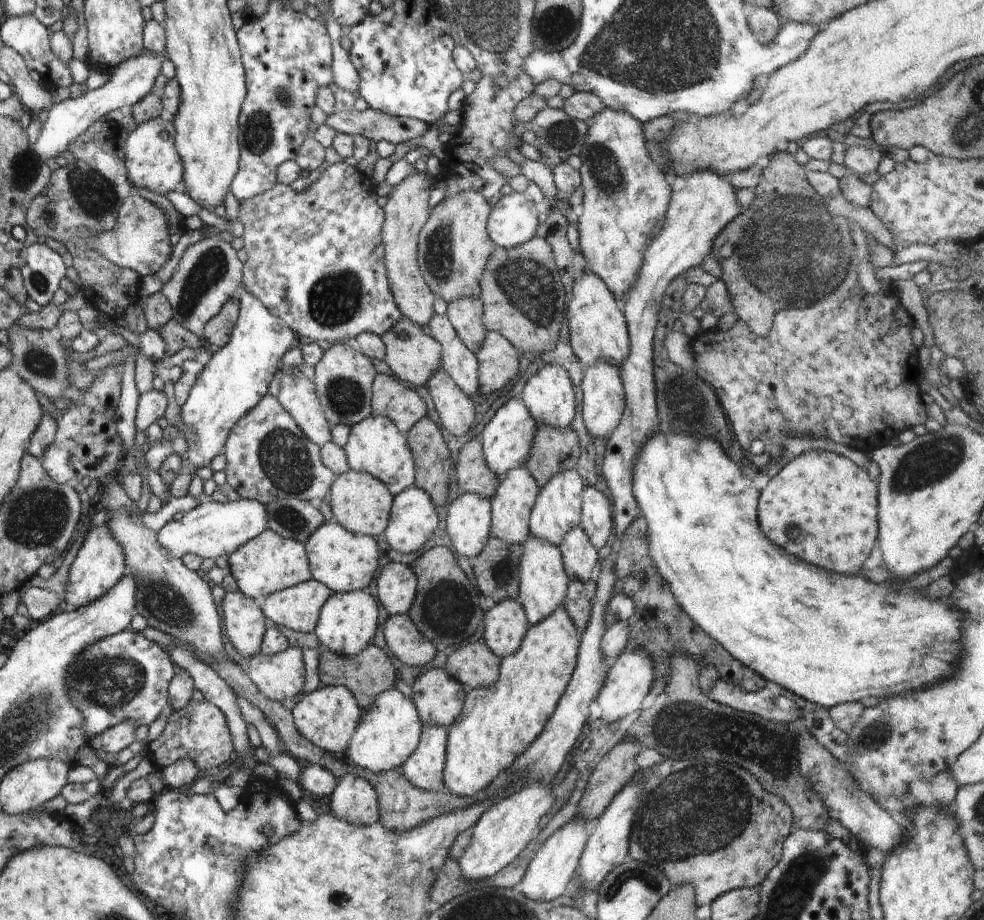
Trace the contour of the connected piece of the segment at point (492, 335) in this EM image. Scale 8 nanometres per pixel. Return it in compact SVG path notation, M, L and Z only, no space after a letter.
M487 331L479 352L475 353L478 362L478 383L483 396L502 390L512 380L519 368L518 350L498 332Z

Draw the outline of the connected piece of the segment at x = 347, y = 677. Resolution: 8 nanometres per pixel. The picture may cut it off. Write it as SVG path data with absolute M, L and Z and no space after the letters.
M368 644L358 655L349 657L322 648L318 652L319 678L322 685L343 685L348 688L361 710L368 708L385 691L397 686L395 669L390 658L380 648Z

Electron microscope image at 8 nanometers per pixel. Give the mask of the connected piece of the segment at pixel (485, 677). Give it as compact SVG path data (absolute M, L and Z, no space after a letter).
M481 639L466 643L448 654L445 669L468 691L495 684L499 678L500 662L501 658Z

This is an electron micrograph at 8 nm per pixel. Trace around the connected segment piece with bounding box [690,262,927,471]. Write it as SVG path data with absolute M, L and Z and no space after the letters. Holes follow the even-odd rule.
M851 262L851 268L843 284L820 302L816 302L812 306L809 305L804 309L787 309L776 313L773 319L773 328L764 338L752 333L748 326L738 319L736 324L727 332L722 332L718 328L700 331L698 335L690 339L690 349L692 349L692 355L694 355L695 374L713 389L723 414L732 422L734 439L740 443L745 461L755 464L760 471L763 471L767 464L787 454L783 442L788 437L793 437L793 435L808 434L812 439L832 440L836 444L842 444L849 446L851 449L871 454L875 449L888 445L903 431L924 425L927 421L926 403L919 398L921 394L920 380L924 372L924 369L919 365L919 357L923 352L915 347L911 336L911 329L915 327L915 324L891 290L880 291L877 294L867 294L858 281L855 268L856 262ZM754 440L761 440L764 443L764 452L760 456L754 456L750 452L750 446Z

